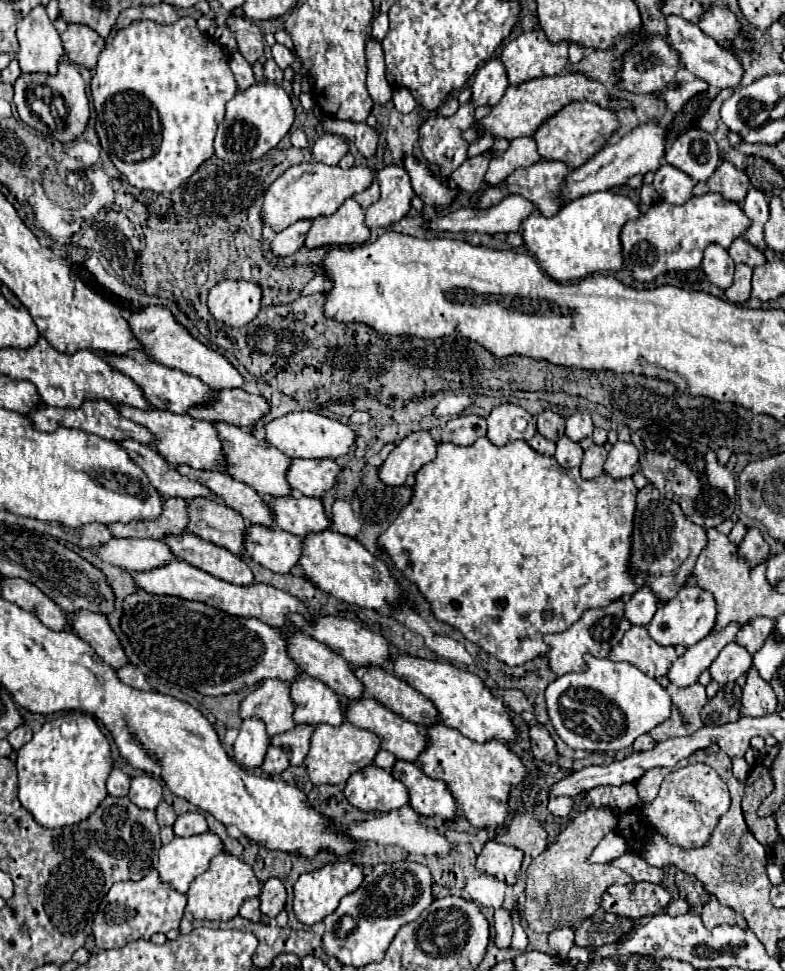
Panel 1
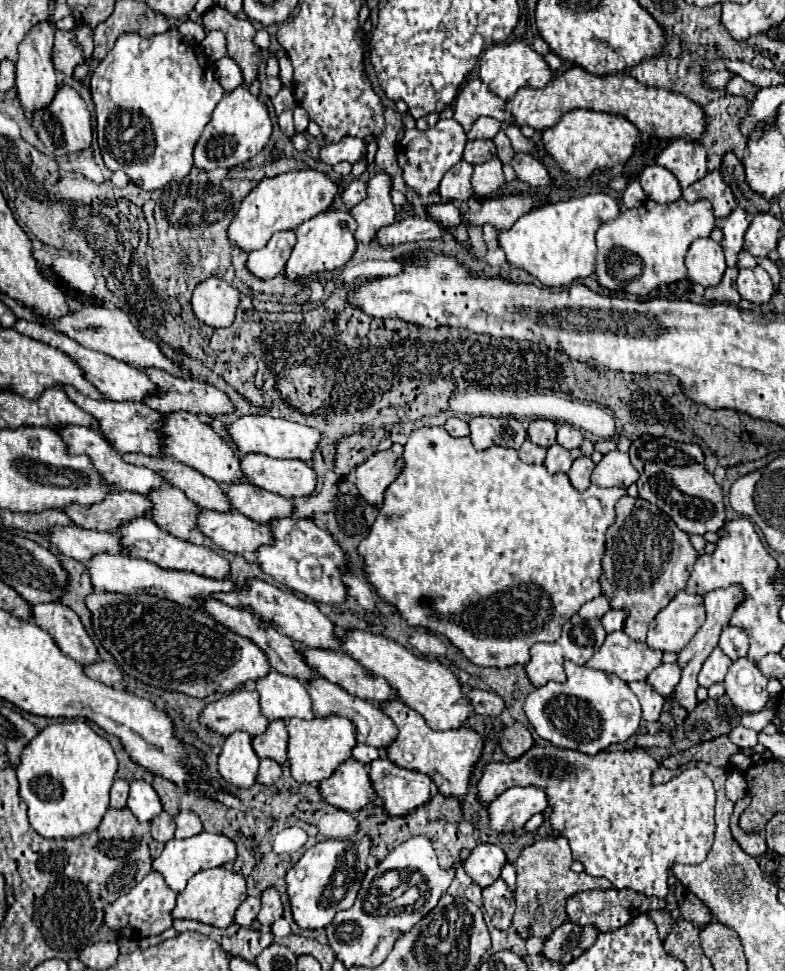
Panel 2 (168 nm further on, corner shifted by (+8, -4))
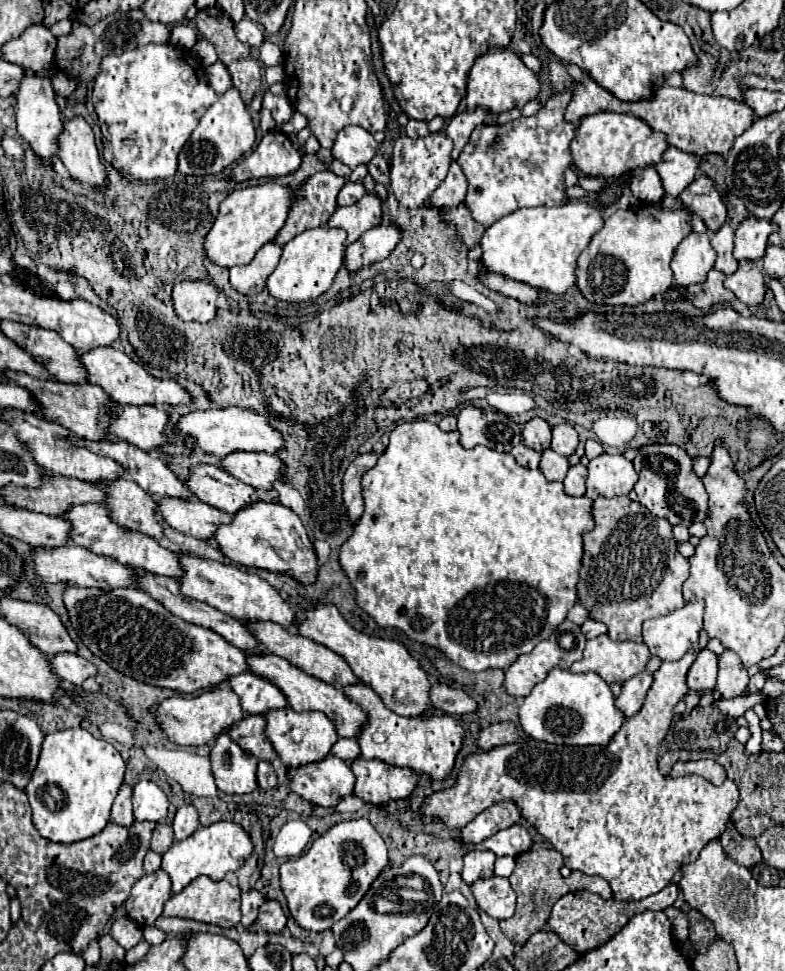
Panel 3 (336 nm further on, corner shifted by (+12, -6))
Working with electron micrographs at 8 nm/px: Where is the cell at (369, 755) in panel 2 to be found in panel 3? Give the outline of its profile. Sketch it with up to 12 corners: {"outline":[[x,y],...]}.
{"outline":[[340,738],[330,754],[352,762],[360,756],[354,738]]}

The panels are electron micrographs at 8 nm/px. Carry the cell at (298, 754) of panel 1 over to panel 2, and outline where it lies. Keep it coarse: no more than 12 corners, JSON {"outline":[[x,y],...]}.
{"outline":[[284,720],[252,740],[260,758],[288,760],[288,730]]}

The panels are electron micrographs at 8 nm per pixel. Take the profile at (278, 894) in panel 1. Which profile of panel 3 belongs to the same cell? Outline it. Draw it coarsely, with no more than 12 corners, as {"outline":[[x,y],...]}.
{"outline":[[276,900],[260,906],[258,924],[280,934],[286,926],[286,914]]}

